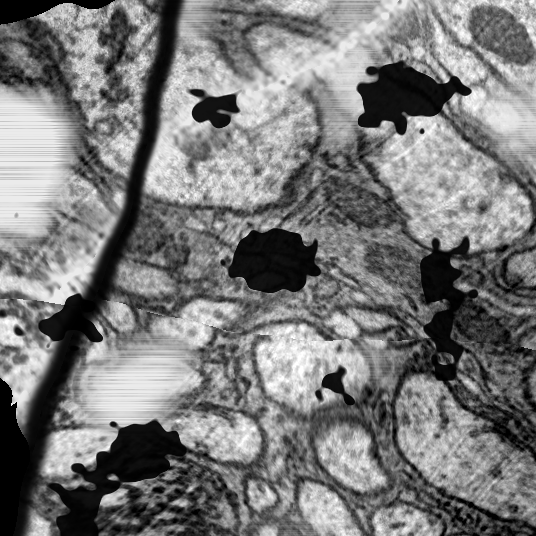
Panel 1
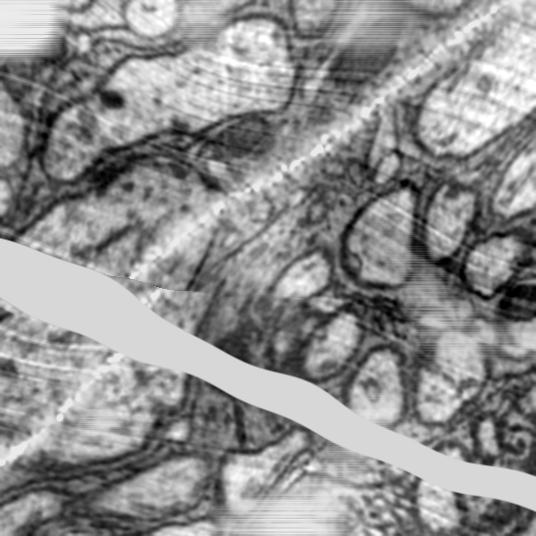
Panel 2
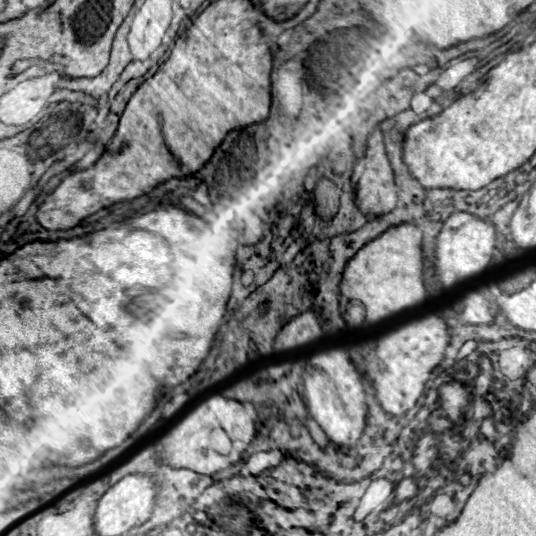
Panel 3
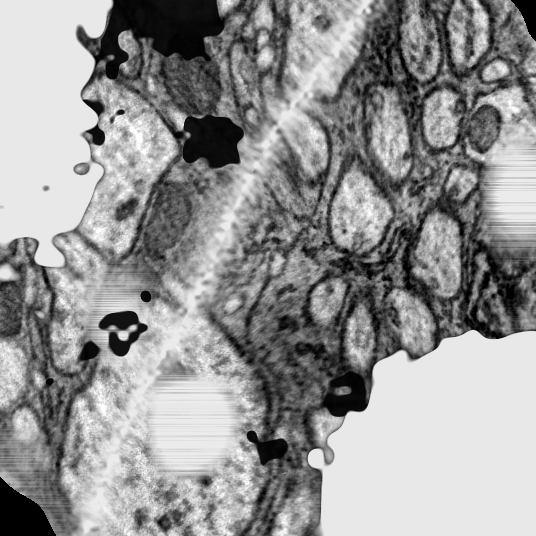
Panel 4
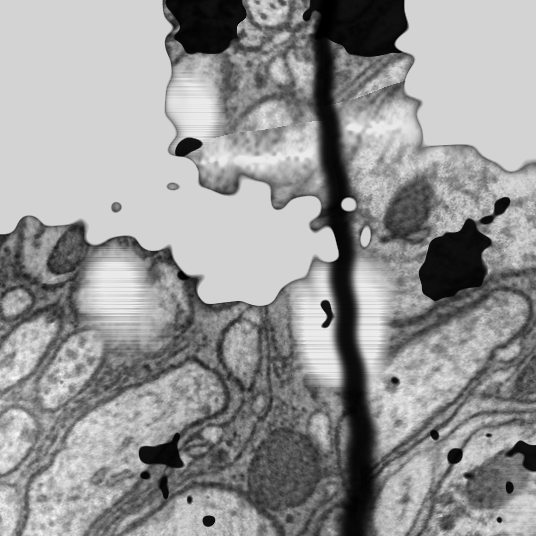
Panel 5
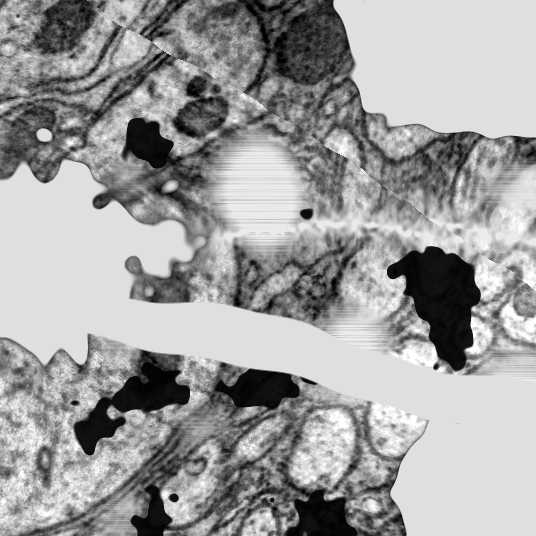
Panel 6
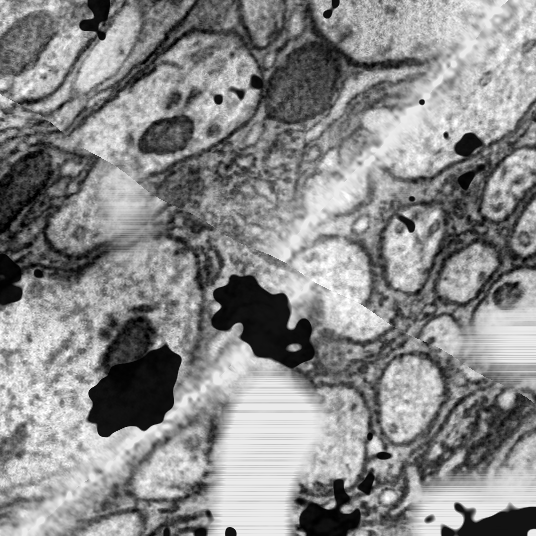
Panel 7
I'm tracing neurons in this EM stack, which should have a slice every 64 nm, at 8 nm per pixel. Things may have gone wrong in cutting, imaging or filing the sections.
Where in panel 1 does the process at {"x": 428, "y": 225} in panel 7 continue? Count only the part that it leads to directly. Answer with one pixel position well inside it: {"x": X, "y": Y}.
{"x": 355, "y": 461}

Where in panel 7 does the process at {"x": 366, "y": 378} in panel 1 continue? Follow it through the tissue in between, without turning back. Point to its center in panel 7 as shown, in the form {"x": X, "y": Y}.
{"x": 335, "y": 280}

